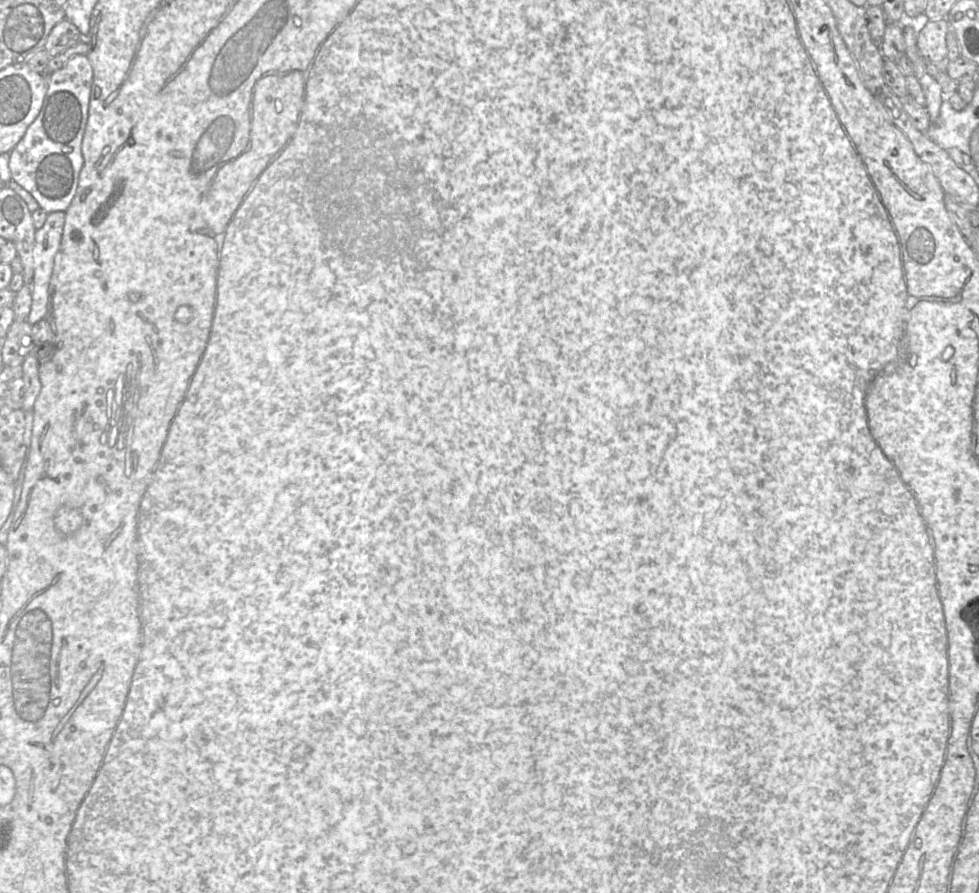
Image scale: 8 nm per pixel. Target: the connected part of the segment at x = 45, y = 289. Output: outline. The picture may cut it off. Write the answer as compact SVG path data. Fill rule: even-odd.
M65 212L49 213L45 223L35 232L33 248L34 272L31 283L30 325L46 319L50 298L50 283L55 259L61 246Z

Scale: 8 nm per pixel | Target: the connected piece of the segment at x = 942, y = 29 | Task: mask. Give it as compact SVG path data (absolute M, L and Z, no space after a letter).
M944 19L930 21L917 36L917 49L920 55L934 63L939 64L947 54L946 36L949 31L948 21Z

